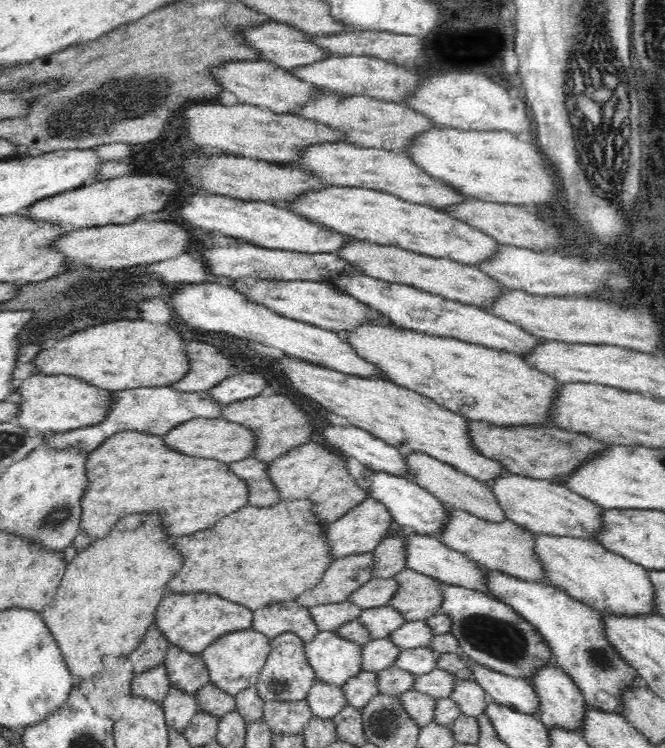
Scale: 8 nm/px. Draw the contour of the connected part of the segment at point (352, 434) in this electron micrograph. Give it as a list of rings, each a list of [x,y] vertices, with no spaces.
[[[328,424],[323,435],[327,444],[364,464],[367,470],[381,470],[411,480],[406,463],[406,451],[356,426]]]

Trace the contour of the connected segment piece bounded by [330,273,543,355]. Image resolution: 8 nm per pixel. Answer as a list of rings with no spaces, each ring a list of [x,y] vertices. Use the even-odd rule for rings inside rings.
[[[362,273],[354,276],[337,276],[330,283],[337,290],[378,310],[383,316],[390,318],[396,326],[424,332],[424,334],[454,338],[470,344],[486,346],[490,349],[505,350],[517,355],[530,354],[543,342],[539,337],[525,332],[520,325],[488,313],[483,308],[450,301],[442,296],[426,293],[412,286],[385,282]]]

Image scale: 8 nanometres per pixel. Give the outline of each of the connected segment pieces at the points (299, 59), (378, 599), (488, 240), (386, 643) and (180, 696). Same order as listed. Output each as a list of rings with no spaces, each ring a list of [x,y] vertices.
[[[270,20],[270,22],[258,24],[258,26],[246,28],[242,32],[242,35],[244,35],[246,45],[256,49],[260,53],[260,58],[264,61],[274,63],[274,65],[282,67],[287,71],[292,68],[298,68],[298,66],[308,66],[308,64],[326,60],[328,56],[334,55],[330,51],[318,46],[318,43],[310,41],[310,34],[286,23]]]
[[[394,577],[372,578],[364,586],[360,586],[356,592],[352,592],[348,596],[348,601],[356,603],[363,609],[388,605],[398,586],[400,583],[396,583]]]
[[[326,186],[310,190],[294,202],[282,203],[306,219],[318,222],[352,239],[376,245],[402,247],[410,252],[434,258],[449,258],[476,266],[492,258],[501,244],[492,236],[431,205],[411,203],[384,191],[366,187]]]
[[[390,637],[370,639],[370,642],[362,645],[362,671],[378,673],[394,665],[401,651]]]
[[[171,686],[162,702],[169,729],[183,732],[191,718],[199,711],[195,693],[188,693]]]

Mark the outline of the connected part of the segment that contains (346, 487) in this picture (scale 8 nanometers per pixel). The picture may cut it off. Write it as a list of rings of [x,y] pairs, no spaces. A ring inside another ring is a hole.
[[[313,441],[294,447],[268,463],[268,476],[282,501],[307,498],[314,503],[312,511],[326,523],[338,520],[369,496],[367,486],[356,482],[341,455]]]

